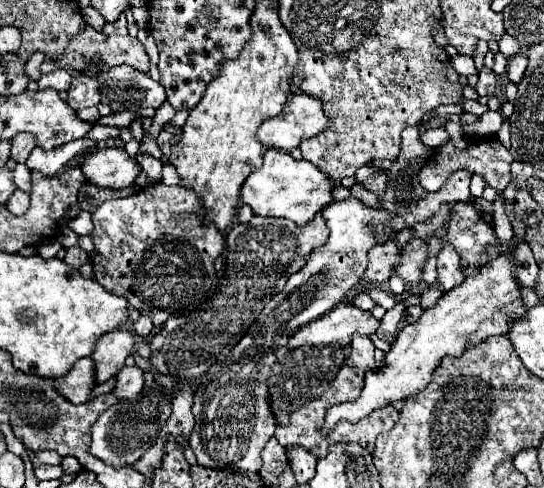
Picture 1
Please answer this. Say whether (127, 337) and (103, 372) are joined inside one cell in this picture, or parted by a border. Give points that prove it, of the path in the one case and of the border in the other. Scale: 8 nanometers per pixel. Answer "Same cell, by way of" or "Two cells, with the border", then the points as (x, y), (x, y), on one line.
Same cell, by way of (117, 354)

